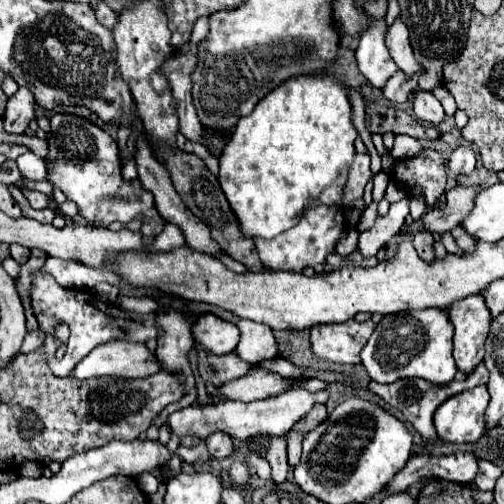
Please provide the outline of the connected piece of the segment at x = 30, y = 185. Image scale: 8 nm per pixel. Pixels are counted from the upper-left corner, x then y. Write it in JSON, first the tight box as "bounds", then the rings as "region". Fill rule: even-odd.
{"bounds":[22,178,53,196],"region":[[[22,178],[22,185],[30,190],[40,191],[48,196],[52,196],[53,185],[48,181],[30,181],[29,179]]]}

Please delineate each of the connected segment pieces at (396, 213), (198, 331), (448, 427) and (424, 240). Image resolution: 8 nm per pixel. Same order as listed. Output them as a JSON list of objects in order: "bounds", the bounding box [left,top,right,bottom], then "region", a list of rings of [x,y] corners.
[{"bounds":[358,199,410,257],"region":[[[408,199],[392,203],[386,217],[378,217],[372,229],[360,233],[358,251],[364,253],[364,257],[366,257],[366,253],[376,255],[400,231],[400,227],[404,225],[404,219],[408,215],[408,211],[410,211]]]},{"bounds":[192,313,240,355],"region":[[[206,313],[192,327],[192,335],[198,343],[204,345],[206,351],[216,355],[226,355],[236,349],[240,339],[240,329],[230,321],[224,321],[212,313]]]},{"bounds":[434,385,488,443],"region":[[[478,385],[444,401],[434,413],[434,425],[442,439],[452,443],[478,441],[486,431],[488,389]]]},{"bounds":[412,231,434,261],"region":[[[418,231],[414,237],[412,237],[412,243],[414,243],[414,249],[418,251],[418,255],[424,259],[424,261],[432,261],[434,259],[434,249],[432,249],[432,233],[428,231]]]}]

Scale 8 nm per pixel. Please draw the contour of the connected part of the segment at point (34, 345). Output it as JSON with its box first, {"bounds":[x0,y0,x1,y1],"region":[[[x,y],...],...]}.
{"bounds":[22,329,44,353],"region":[[[38,329],[38,331],[30,331],[30,333],[26,333],[26,339],[24,339],[24,343],[22,343],[22,353],[32,353],[34,349],[38,349],[38,347],[42,347],[42,343],[44,343],[44,333]]]}

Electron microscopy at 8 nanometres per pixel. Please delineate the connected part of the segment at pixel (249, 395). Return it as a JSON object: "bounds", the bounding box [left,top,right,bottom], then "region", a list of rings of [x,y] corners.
{"bounds":[220,367,294,401],"region":[[[256,367],[248,375],[222,385],[220,391],[232,401],[258,401],[282,393],[284,389],[292,387],[292,383],[294,381],[288,381],[274,373],[262,373],[262,369]]]}

